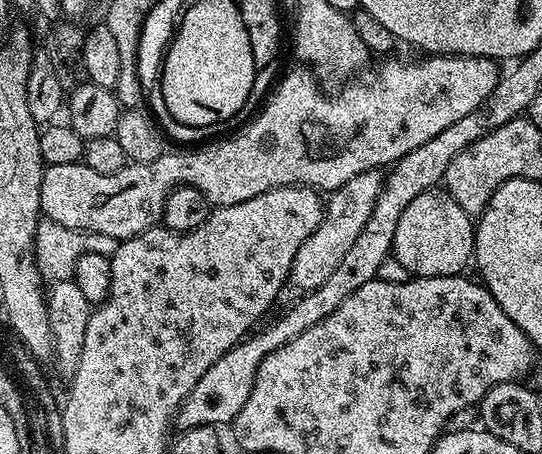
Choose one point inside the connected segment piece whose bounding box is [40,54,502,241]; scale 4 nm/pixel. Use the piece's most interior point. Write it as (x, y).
(302, 137)

